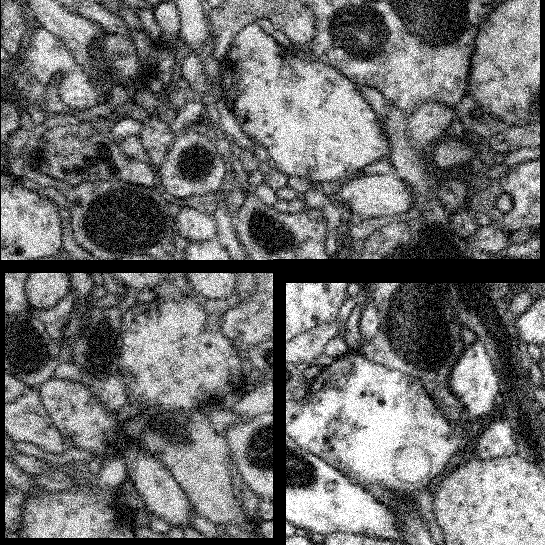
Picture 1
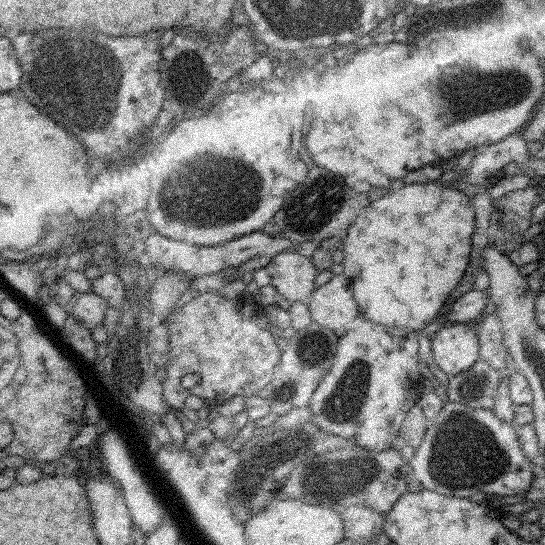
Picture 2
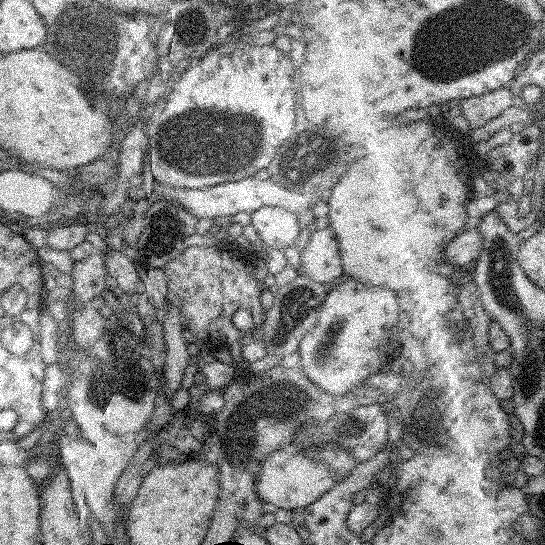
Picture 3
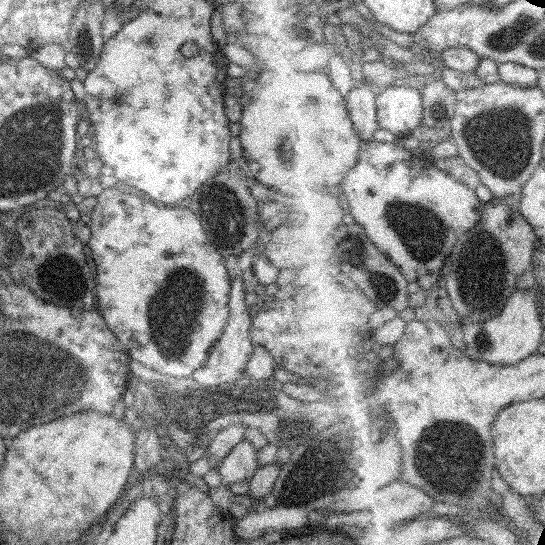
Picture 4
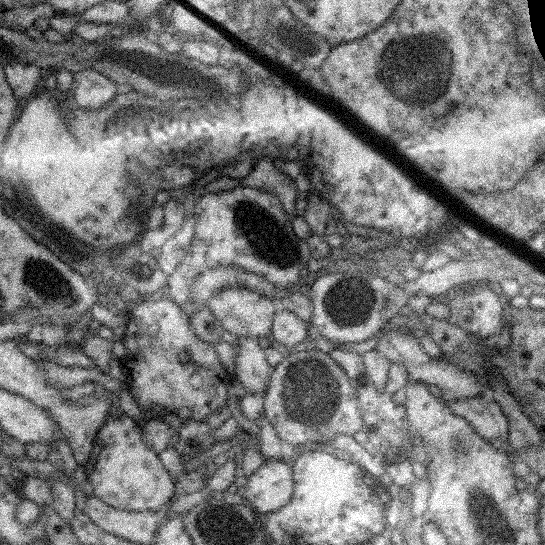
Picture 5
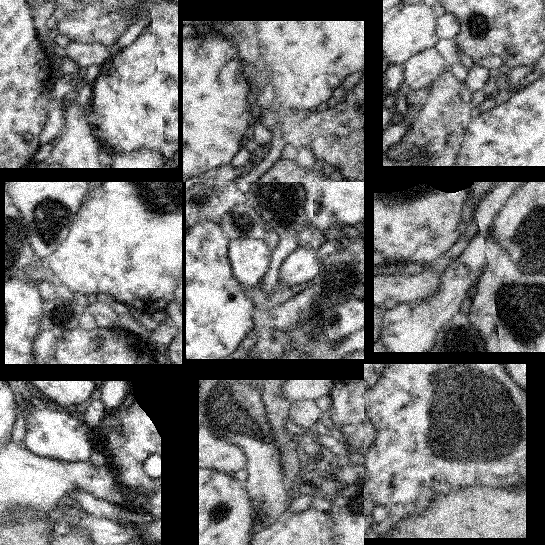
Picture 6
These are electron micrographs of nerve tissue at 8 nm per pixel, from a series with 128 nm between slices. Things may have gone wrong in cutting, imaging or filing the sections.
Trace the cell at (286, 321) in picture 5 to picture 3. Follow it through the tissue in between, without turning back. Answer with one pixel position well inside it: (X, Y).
(277, 228)

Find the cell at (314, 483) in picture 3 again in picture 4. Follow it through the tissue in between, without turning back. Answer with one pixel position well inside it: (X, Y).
(516, 334)

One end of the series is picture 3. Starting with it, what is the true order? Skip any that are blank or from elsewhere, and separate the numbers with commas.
3, 2, 4, 6, 1, 5

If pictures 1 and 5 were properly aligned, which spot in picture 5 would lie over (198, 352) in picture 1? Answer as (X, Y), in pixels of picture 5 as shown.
(172, 352)

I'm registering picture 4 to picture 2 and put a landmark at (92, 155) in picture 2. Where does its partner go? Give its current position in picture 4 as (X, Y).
(101, 392)

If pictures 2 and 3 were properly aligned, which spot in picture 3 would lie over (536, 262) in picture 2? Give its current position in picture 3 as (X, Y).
(520, 214)

